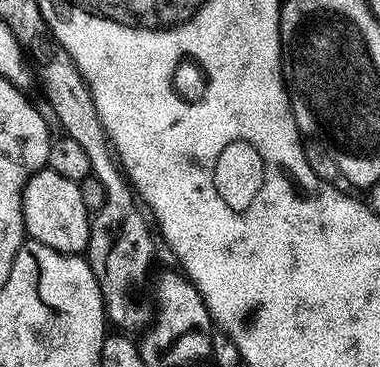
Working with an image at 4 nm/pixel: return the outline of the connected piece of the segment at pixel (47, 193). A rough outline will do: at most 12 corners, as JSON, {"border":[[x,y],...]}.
{"border":[[46,167],[27,180],[23,227],[82,254],[91,218],[78,181]]}

